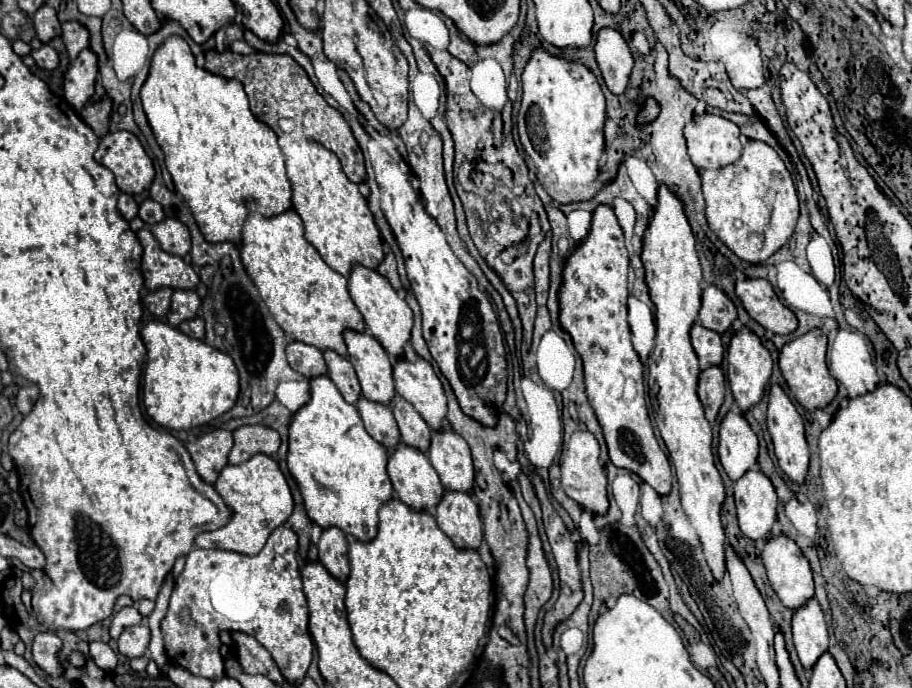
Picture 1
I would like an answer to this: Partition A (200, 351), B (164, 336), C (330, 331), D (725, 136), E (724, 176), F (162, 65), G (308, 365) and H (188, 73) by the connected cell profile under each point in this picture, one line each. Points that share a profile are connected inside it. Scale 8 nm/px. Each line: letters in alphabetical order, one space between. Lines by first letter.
A B
C
D
E
F H
G

